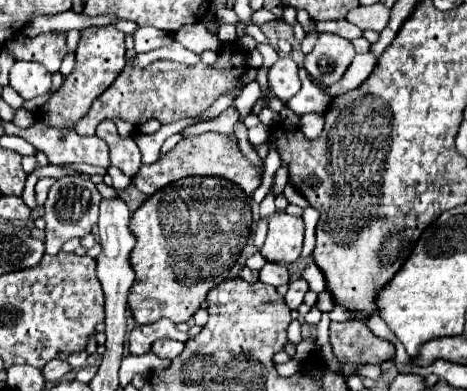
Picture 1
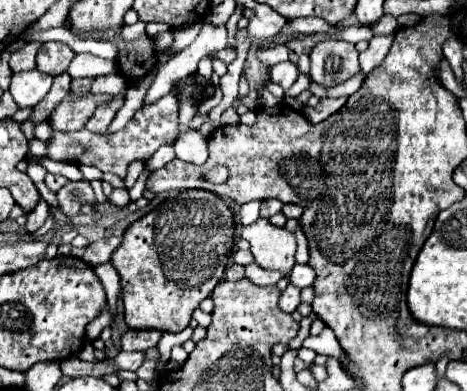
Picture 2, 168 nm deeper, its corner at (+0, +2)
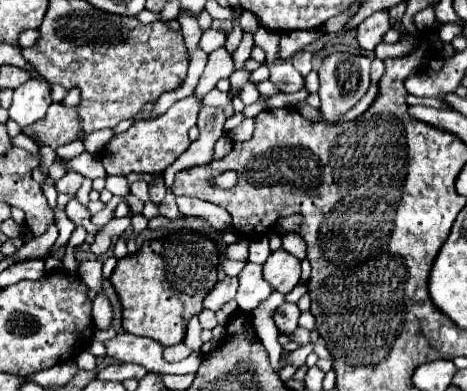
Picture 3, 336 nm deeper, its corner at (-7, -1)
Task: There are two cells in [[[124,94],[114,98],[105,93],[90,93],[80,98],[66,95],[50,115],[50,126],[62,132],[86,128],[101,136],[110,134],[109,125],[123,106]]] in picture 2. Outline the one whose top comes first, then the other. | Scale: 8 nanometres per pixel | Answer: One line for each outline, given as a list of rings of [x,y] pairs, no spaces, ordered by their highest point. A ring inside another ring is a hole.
[[[90,93],[80,98],[66,95],[50,115],[50,126],[62,132],[78,131],[85,128],[93,113],[102,105],[112,104],[115,98],[105,93]]]
[[[120,94],[115,97],[112,104],[102,105],[96,109],[96,113],[89,119],[89,122],[85,125],[88,131],[93,133],[101,134],[101,136],[110,134],[109,125],[115,118],[116,113],[123,106],[124,94]]]

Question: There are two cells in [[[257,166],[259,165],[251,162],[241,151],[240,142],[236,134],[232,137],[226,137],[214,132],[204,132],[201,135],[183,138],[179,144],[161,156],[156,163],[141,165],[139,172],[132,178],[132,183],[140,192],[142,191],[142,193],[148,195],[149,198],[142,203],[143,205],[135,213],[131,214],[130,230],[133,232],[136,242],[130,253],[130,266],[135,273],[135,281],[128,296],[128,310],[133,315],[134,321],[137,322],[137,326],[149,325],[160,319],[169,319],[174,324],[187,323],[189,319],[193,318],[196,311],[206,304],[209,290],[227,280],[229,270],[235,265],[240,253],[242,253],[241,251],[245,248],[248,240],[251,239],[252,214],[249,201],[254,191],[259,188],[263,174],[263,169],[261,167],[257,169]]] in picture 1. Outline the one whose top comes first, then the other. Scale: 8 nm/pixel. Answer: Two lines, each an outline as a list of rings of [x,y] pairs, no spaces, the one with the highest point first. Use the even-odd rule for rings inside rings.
[[[204,132],[201,135],[186,137],[156,163],[142,164],[139,172],[132,178],[132,183],[145,195],[153,195],[174,181],[187,177],[218,177],[237,185],[245,195],[253,196],[259,188],[263,169],[257,169],[257,163],[251,162],[241,151],[240,142],[236,134],[226,137],[219,133]]]
[[[187,177],[150,195],[131,214],[130,230],[136,239],[130,253],[135,281],[128,310],[137,326],[160,319],[187,323],[206,304],[209,290],[227,280],[229,270],[251,239],[251,197],[218,177]]]

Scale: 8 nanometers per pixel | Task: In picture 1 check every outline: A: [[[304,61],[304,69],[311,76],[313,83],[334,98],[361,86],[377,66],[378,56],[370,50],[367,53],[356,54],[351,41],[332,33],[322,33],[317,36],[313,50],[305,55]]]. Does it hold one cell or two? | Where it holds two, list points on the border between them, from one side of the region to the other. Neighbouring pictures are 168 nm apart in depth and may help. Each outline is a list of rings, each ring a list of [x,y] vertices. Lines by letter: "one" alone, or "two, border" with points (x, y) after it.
A: two, border (356, 54), (337, 82), (326, 85), (314, 77), (311, 78)

